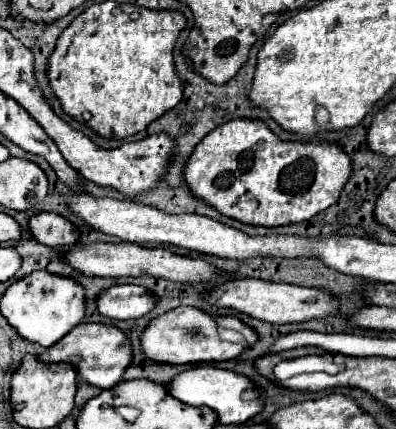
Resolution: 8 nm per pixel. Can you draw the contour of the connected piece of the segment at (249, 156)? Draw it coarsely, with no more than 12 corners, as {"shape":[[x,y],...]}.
{"shape":[[233,119],[195,147],[195,197],[251,225],[337,203],[351,159]]}

